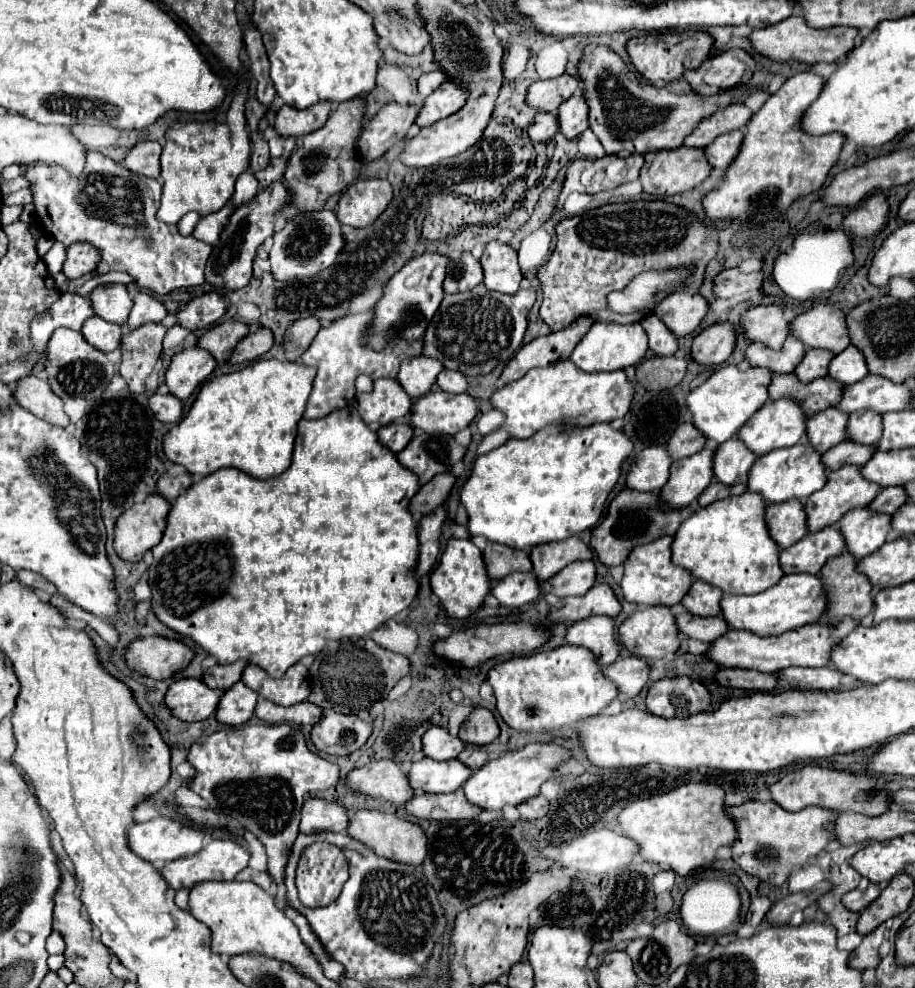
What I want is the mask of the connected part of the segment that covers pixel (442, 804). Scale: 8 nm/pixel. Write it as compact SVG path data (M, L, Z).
M460 788L450 794L414 796L410 798L410 802L404 804L404 810L410 816L422 818L422 820L462 820L462 818L474 818L480 814L478 806L468 804Z

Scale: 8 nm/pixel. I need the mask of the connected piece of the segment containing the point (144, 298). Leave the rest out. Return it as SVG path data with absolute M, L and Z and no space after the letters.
M138 292L138 296L134 298L134 306L128 318L128 326L130 328L138 328L146 322L160 322L166 316L166 306L162 302L158 302L154 296L146 294L146 292Z

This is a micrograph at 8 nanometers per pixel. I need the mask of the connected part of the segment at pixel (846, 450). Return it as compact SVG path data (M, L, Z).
M840 442L822 454L822 464L826 470L838 470L846 464L862 466L872 456L872 446L862 446L854 442Z

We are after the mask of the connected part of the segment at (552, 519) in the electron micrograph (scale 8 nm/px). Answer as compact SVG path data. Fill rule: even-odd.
M602 422L602 424L592 424L592 426L586 426L586 428L572 428L572 430L568 430L568 428L558 428L558 426L546 426L544 430L536 432L534 436L530 436L530 438L526 438L526 440L514 440L514 438L510 438L510 440L504 442L502 446L490 450L488 454L478 456L476 462L474 462L472 474L470 474L470 478L468 478L466 484L464 484L464 490L462 490L462 494L460 494L460 502L462 502L462 506L464 506L466 512L468 512L468 532L470 532L470 536L484 536L484 538L488 538L490 542L498 542L498 544L510 546L510 548L516 548L516 550L526 550L526 548L532 548L532 546L538 546L538 544L544 544L544 542L554 542L554 540L570 538L570 536L586 530L586 528L596 526L596 522L598 522L600 516L602 516L602 508L604 508L606 496L610 494L610 490L612 490L614 484L618 482L622 462L628 458L630 452L632 452L632 440L630 440L622 430L610 428L610 424L606 424L606 422Z

